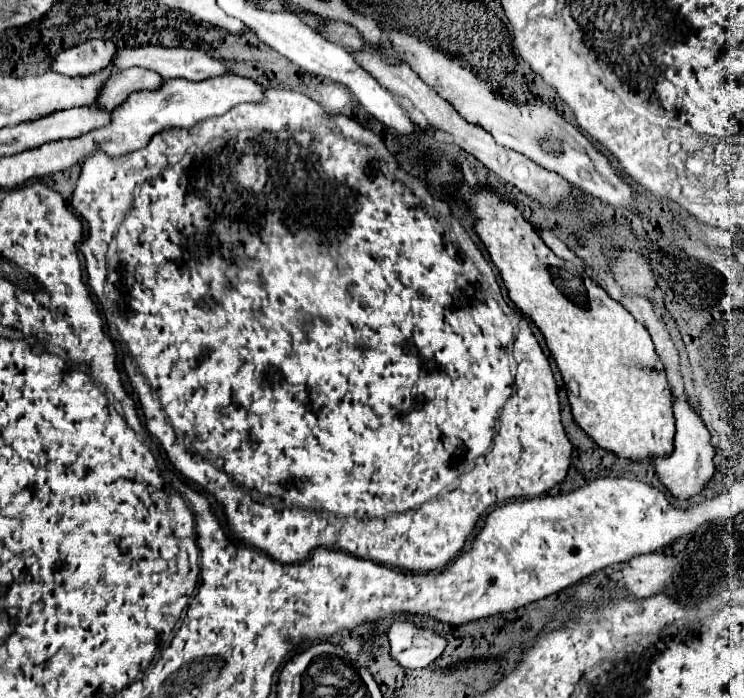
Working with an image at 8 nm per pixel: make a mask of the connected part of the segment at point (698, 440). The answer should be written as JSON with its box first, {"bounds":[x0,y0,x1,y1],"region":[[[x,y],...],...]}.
{"bounds":[656,399,714,501],"region":[[[674,399],[674,413],[676,413],[676,437],[674,437],[674,453],[664,459],[656,459],[656,473],[660,477],[660,483],[672,493],[678,501],[692,501],[696,495],[700,495],[708,481],[714,475],[714,447],[710,443],[710,431],[702,423],[702,419],[692,411],[688,403],[682,403]]]}

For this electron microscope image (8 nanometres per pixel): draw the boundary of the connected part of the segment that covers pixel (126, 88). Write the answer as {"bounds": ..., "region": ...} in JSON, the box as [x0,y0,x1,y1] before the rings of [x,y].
{"bounds":[96,67,166,109],"region":[[[130,67],[130,69],[118,71],[116,75],[112,75],[106,81],[96,105],[104,107],[104,109],[118,107],[134,91],[144,91],[144,89],[156,91],[156,87],[160,87],[160,83],[164,83],[164,81],[166,79],[160,79],[160,75],[156,75],[156,71],[148,71],[142,67]]]}

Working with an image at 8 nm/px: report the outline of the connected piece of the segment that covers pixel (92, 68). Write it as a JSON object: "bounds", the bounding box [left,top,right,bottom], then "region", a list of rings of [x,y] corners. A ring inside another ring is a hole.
{"bounds":[52,39,116,75],"region":[[[90,39],[78,47],[62,51],[52,61],[52,69],[62,75],[90,75],[104,69],[112,55],[116,53],[116,43],[106,39]]]}

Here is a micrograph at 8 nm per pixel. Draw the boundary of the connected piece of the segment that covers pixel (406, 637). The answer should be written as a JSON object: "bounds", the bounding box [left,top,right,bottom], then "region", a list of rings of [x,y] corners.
{"bounds":[388,621,446,669],"region":[[[394,621],[388,629],[388,639],[390,657],[404,669],[428,667],[446,647],[446,639],[442,635],[434,635],[430,629],[422,629],[406,621]]]}

